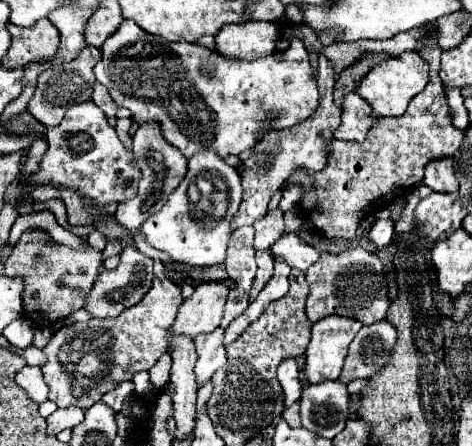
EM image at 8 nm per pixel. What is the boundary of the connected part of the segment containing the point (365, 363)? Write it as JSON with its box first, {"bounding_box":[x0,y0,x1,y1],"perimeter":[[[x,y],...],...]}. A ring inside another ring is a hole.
{"bounding_box":[340,320,396,384],"perimeter":[[[388,320],[362,326],[362,330],[350,344],[340,380],[348,384],[356,378],[372,378],[384,366],[390,364],[394,344],[396,344],[396,330]]]}

